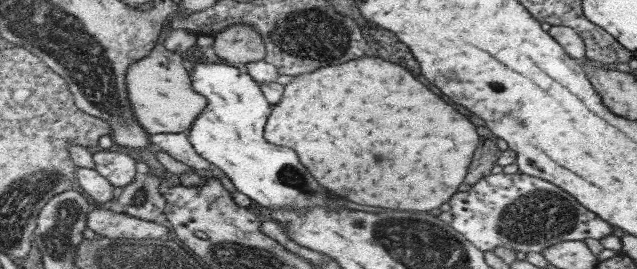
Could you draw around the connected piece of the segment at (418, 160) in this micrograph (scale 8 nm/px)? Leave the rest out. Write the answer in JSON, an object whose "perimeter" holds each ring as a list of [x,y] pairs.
{"perimeter":[[[362,57],[296,77],[286,87],[284,101],[274,105],[265,137],[274,145],[296,149],[312,175],[336,195],[360,205],[402,211],[432,211],[448,203],[448,197],[462,183],[478,145],[478,133],[464,115],[444,103],[408,69],[380,57]]]}

